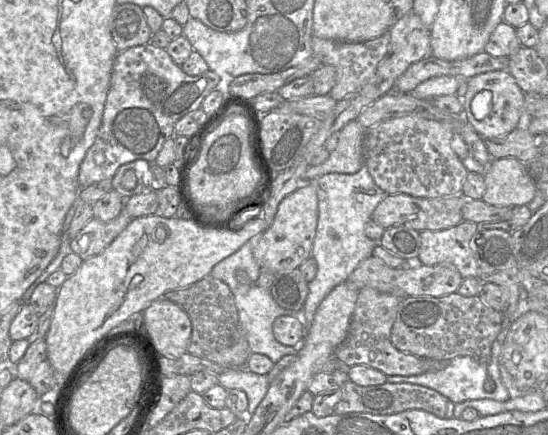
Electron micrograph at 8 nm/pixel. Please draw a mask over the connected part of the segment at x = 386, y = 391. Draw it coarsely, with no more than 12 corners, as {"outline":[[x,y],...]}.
{"outline":[[347,381],[334,414],[390,415],[409,409],[441,419],[455,403],[409,383]]}

